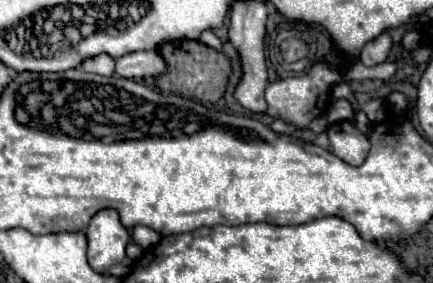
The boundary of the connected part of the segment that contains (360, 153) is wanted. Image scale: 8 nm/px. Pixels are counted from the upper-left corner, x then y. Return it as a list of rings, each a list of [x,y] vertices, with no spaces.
[[[343,122],[331,124],[327,134],[335,156],[353,166],[365,162],[369,154],[369,140],[355,128],[355,124],[343,124]]]

